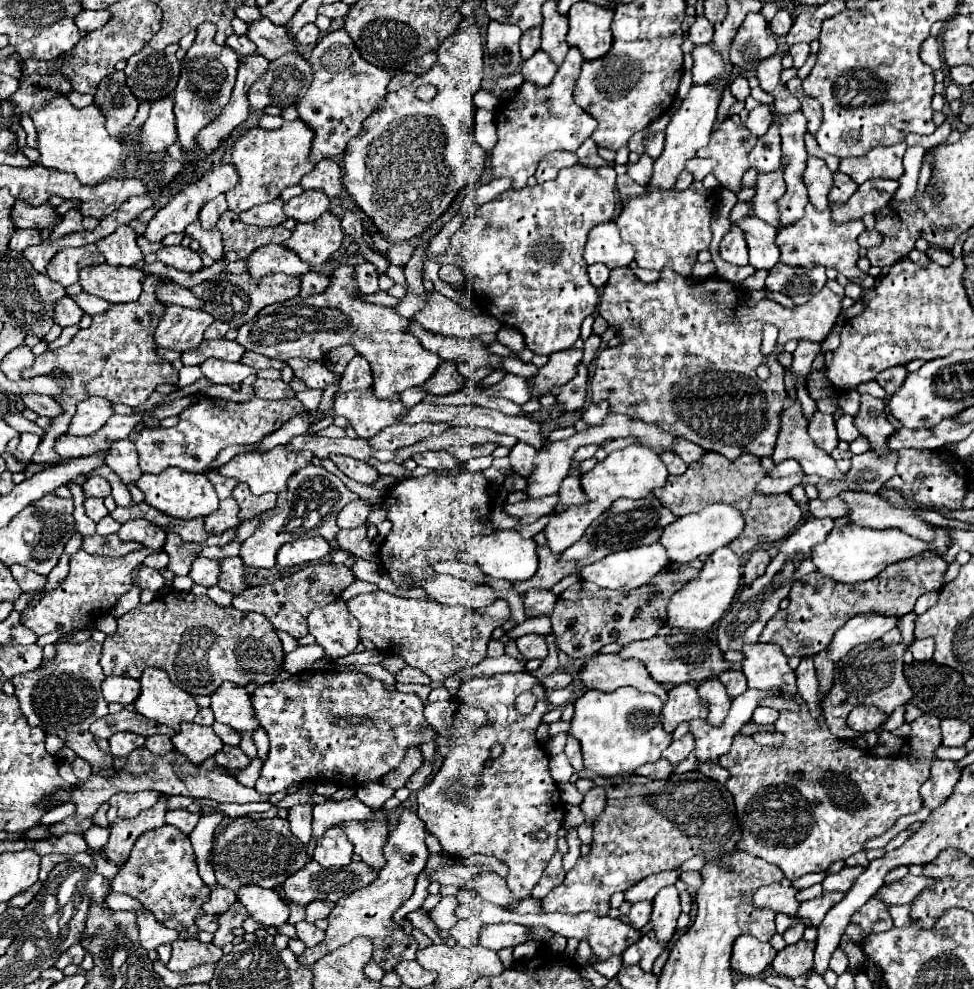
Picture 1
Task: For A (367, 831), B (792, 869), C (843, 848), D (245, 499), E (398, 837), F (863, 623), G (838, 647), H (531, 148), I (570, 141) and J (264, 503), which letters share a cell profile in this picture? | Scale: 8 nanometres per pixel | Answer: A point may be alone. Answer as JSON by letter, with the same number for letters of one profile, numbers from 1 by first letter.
{"A":1,"B":2,"C":2,"D":3,"E":4,"F":5,"G":5,"H":6,"I":6,"J":3}

